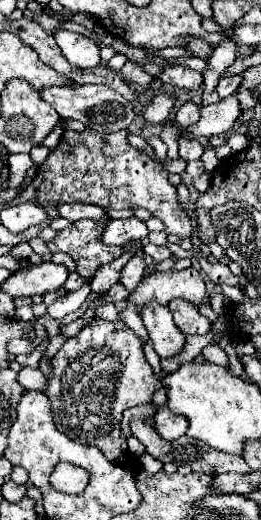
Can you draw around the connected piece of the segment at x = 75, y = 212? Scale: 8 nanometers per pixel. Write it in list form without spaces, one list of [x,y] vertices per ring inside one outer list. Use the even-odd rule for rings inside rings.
[[[59,202],[59,204],[57,204],[57,214],[59,214],[61,218],[71,220],[71,222],[77,222],[77,220],[83,220],[83,218],[101,220],[101,218],[107,216],[107,214],[103,212],[103,208],[93,206],[93,204],[83,204],[83,202],[73,202],[73,204],[63,204],[63,202]]]

